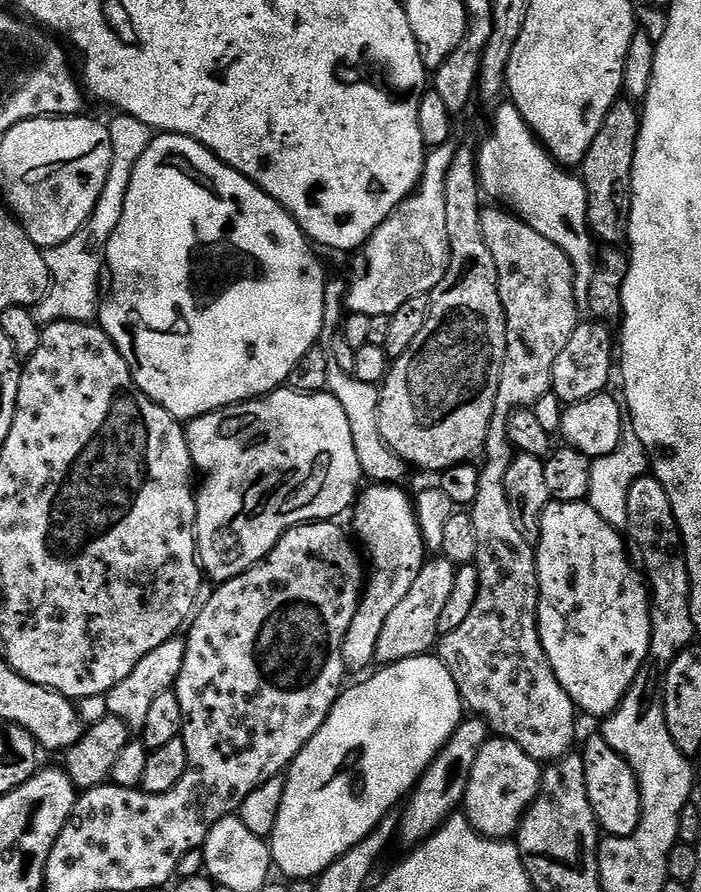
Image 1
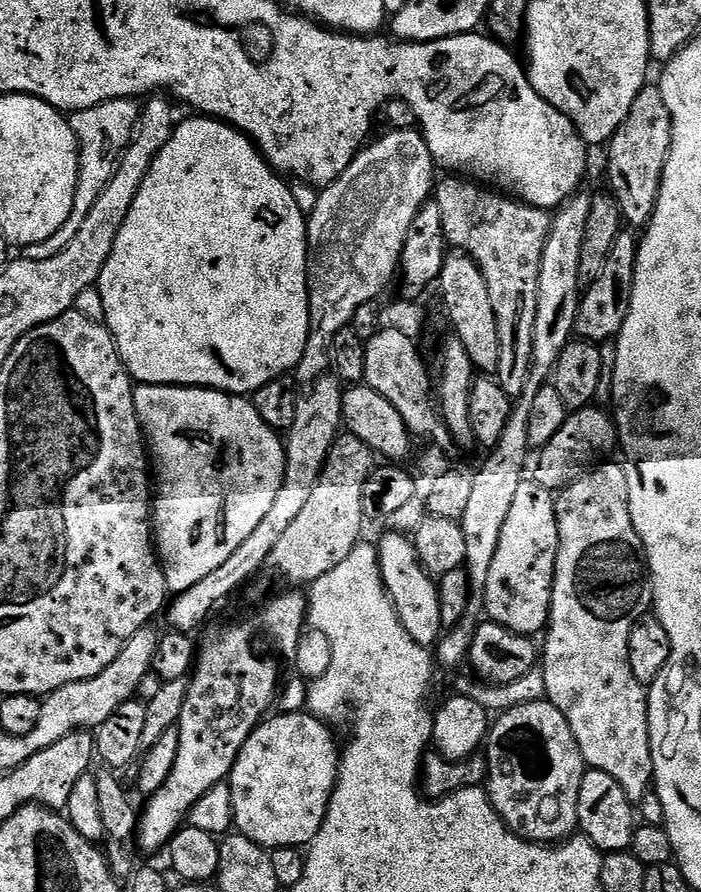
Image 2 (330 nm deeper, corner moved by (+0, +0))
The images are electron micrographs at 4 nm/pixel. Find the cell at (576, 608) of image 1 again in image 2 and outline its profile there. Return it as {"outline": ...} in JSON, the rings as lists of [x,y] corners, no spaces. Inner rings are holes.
{"outline":[[[526,478],[522,486],[518,486],[510,515],[502,525],[502,538],[498,538],[498,550],[484,590],[487,619],[523,636],[535,637],[536,632],[543,633],[547,629],[560,545],[556,537],[558,518],[554,492],[544,489],[533,478]],[[528,536],[550,536],[552,540],[528,540]]]}

